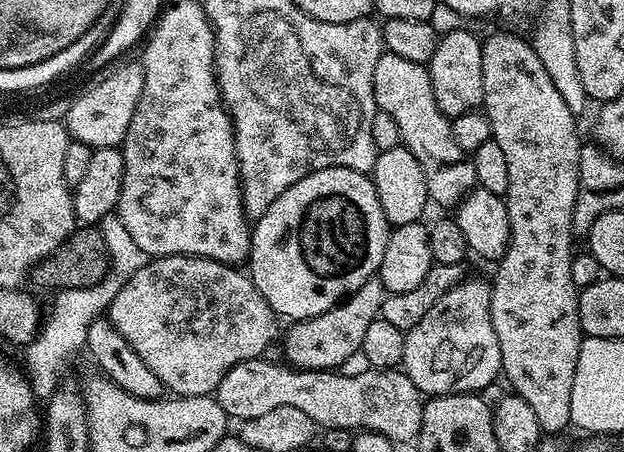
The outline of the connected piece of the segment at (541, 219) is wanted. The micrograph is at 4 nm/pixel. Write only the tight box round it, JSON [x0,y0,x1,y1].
[481,34,583,436]

